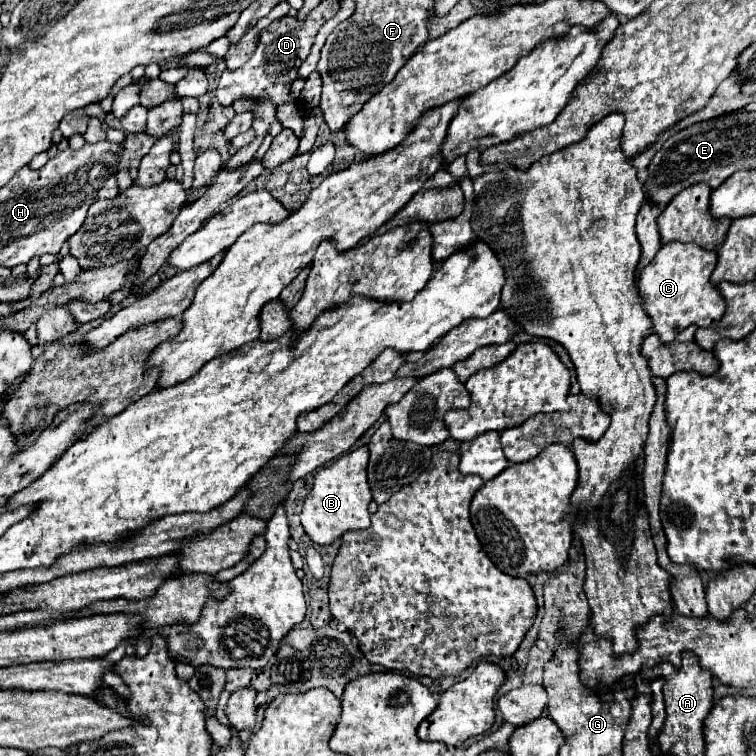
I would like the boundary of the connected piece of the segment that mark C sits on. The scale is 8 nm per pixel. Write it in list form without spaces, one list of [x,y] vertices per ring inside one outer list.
[[[670,242],[664,244],[654,260],[640,272],[638,288],[646,302],[646,312],[654,322],[654,332],[662,342],[672,342],[690,324],[698,328],[714,326],[724,314],[724,298],[710,282],[710,274],[716,268],[716,252],[702,250],[696,244]]]

